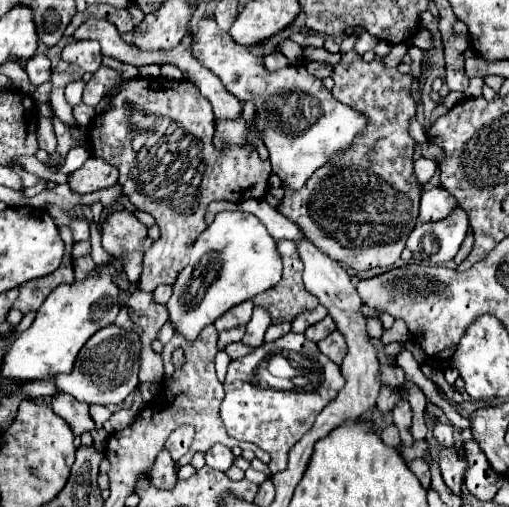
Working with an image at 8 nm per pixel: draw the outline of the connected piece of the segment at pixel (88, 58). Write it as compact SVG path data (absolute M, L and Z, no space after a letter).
M73 40L63 48L61 56L85 72L95 72L101 66L101 46L95 40Z

